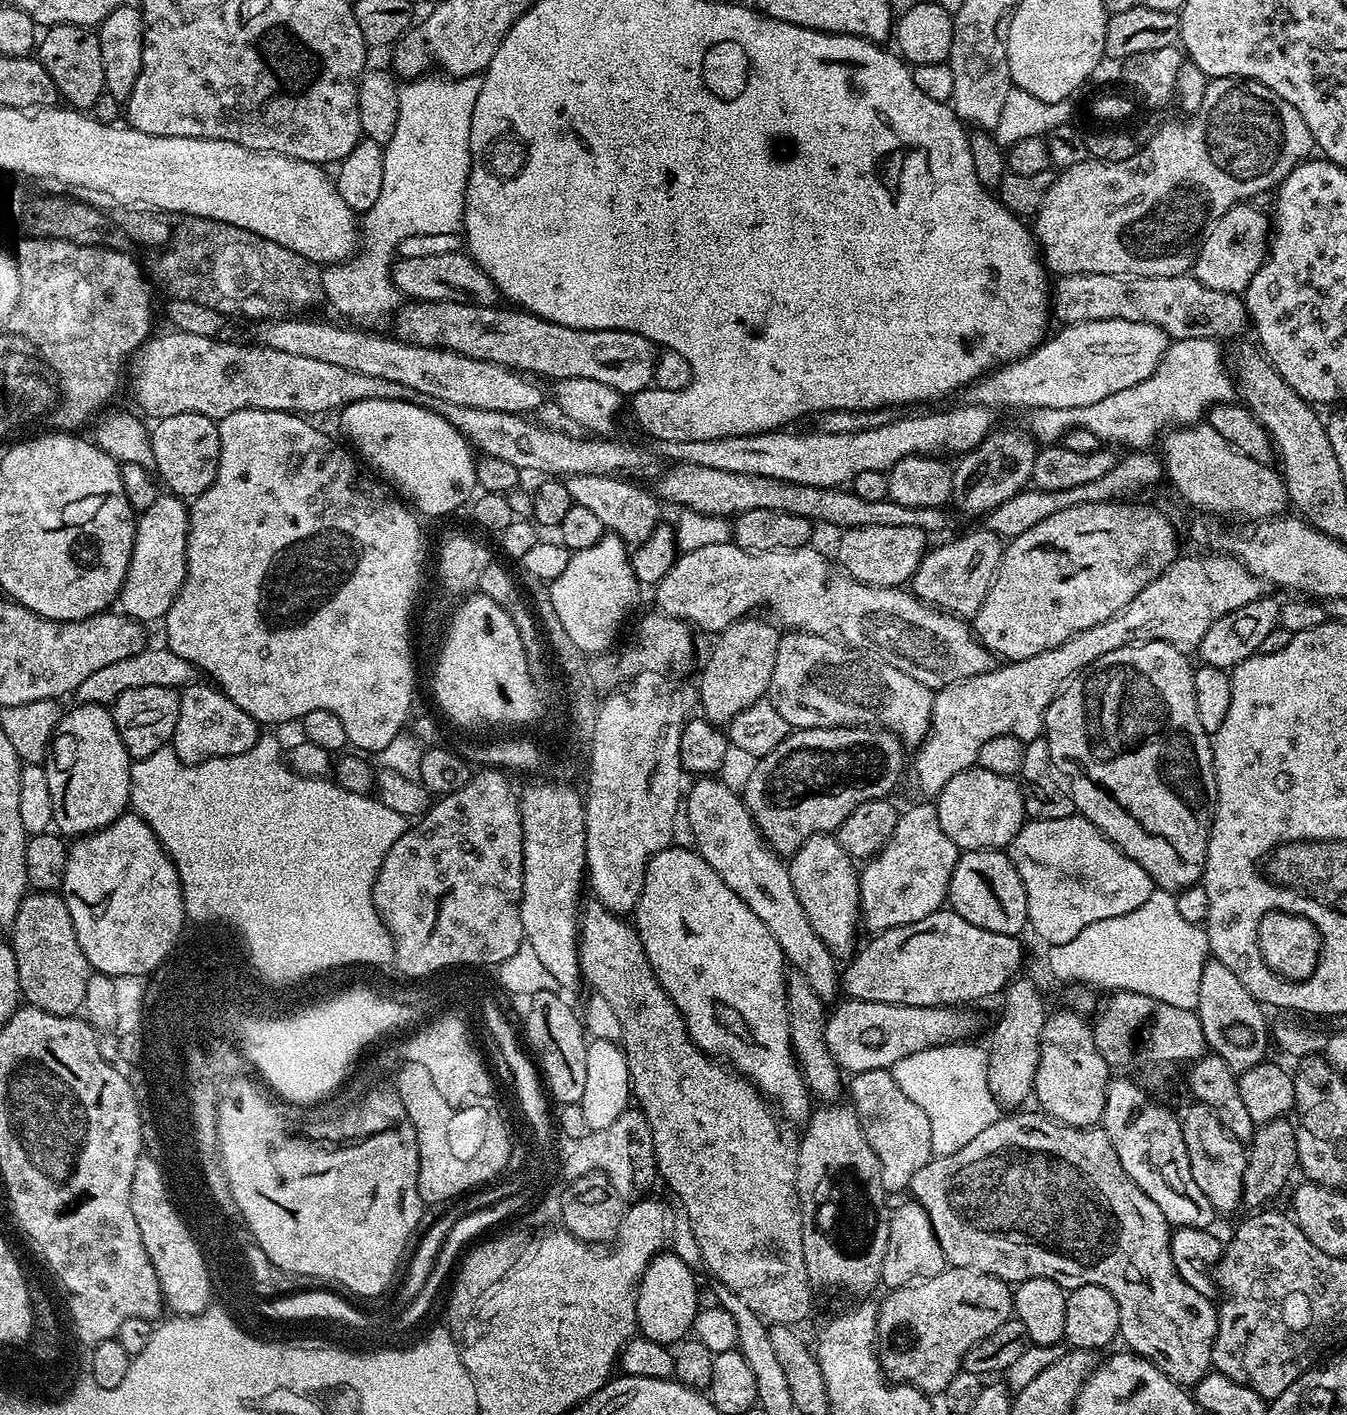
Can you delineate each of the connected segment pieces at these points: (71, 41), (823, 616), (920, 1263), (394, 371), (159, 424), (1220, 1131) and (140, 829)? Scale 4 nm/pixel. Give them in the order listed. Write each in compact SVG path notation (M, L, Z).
M53 24L45 32L48 33L45 36L43 33L38 40L40 65L46 74L50 74L65 105L77 110L92 110L100 96L105 95L99 35L91 27L83 28L77 24Z
M727 542L699 547L698 550L689 552L681 551L666 576L655 585L656 604L660 607L657 609L665 616L675 616L676 619L685 621L697 629L705 628L706 631L712 632L711 634L719 634L734 621L755 613L755 608L769 608L773 612L771 615L785 629L839 638L849 649L871 654L878 660L885 660L890 666L910 674L910 678L933 690L992 671L994 657L976 639L975 631L967 619L933 608L931 604L925 604L903 587L880 588L877 585L863 584L831 560L832 565L818 549L812 547L751 552L739 548L735 542Z
M915 1202L907 1203L900 1204L897 1208L895 1205L888 1217L890 1238L886 1242L886 1258L882 1262L880 1275L880 1284L888 1290L920 1284L923 1280L934 1278L946 1267L942 1246L938 1246L934 1226L930 1226L926 1210Z
M308 318L255 321L251 325L252 336L256 339L253 341L257 345L282 350L286 354L318 358L318 362L331 362L333 366L346 366L346 370L358 370L358 374L370 374L372 378L390 378L390 382L402 382L417 394L434 396L444 404L517 414L530 414L528 412L544 404L544 392L535 384L537 381L504 364L466 358L462 354L441 348L410 344L392 334L378 336L374 332L358 332L354 328L326 324L322 320L304 319Z
M187 412L186 414L159 417L151 425L150 431L152 433L154 468L163 487L171 495L181 498L195 498L202 495L214 482L218 470L219 423L208 416Z
M1189 1103L1184 1116L1179 1117L1182 1138L1186 1142L1186 1154L1190 1158L1190 1174L1198 1182L1202 1194L1210 1198L1212 1208L1218 1214L1232 1212L1241 1207L1244 1199L1244 1171L1248 1165L1245 1145L1222 1126L1218 1114L1208 1104Z
M131 810L100 832L91 832L71 841L62 895L66 910L70 910L78 946L82 946L82 954L86 954L88 959L89 969L111 978L144 978L154 973L171 957L168 955L179 942L180 931L186 925L184 895L176 863L168 857L168 852L160 845L150 825Z

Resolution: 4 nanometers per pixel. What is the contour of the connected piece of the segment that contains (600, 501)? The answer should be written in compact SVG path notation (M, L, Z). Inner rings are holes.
M578 474L567 477L573 504L586 506L604 523L609 533L619 536L628 546L637 546L649 539L651 532L661 523L660 508L662 504L651 491L631 484L631 479L619 476L599 476L598 474Z

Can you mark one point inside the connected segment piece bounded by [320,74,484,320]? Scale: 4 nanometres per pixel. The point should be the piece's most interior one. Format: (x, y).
(427, 164)

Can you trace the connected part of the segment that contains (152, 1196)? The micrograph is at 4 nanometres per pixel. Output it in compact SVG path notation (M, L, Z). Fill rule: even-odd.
M141 1154L130 1182L130 1210L134 1210L134 1222L138 1222L142 1246L146 1246L154 1274L158 1274L167 1311L177 1316L197 1316L209 1311L214 1285L197 1237L181 1209L176 1209L173 1193L168 1193L168 1188L170 1184L161 1164L154 1157Z

